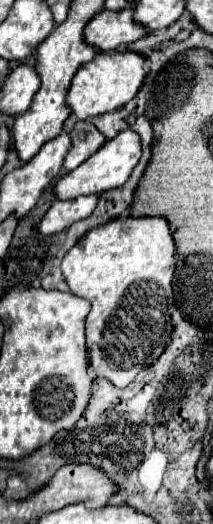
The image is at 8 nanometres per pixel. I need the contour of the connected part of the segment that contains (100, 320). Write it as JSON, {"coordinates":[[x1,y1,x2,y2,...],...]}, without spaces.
{"coordinates":[[121,216,121,218,115,218,115,220,107,222,107,224,101,224,99,228,93,228,91,232,87,232,87,234,85,234,85,246,83,246,83,238,81,238,81,240,65,254,65,258,63,258,63,262,61,262,63,278,65,278,67,286,69,286,69,290,71,290,75,296,81,296,81,298,85,298,85,300,91,302,91,312,89,312,87,318,85,318,85,338,87,338,89,366,95,370,95,374,97,374,99,378,105,378,107,382,111,382,111,384,117,386,117,388,129,386,129,384,133,382,133,378,137,376,137,372,141,372,143,368,151,366,151,364,163,354,163,350,165,350,165,346,167,346,167,342,169,342,169,338,171,338,173,326,171,326,171,318,169,318,169,314,167,314,167,308,169,308,169,304,175,302,175,300,173,300,173,286,171,286,173,274,175,274,175,258,173,258,173,254,175,254,175,242,173,242,173,236,171,236,171,232,169,232,167,220,163,220,163,218,147,218,147,216,145,216,145,218]]}

